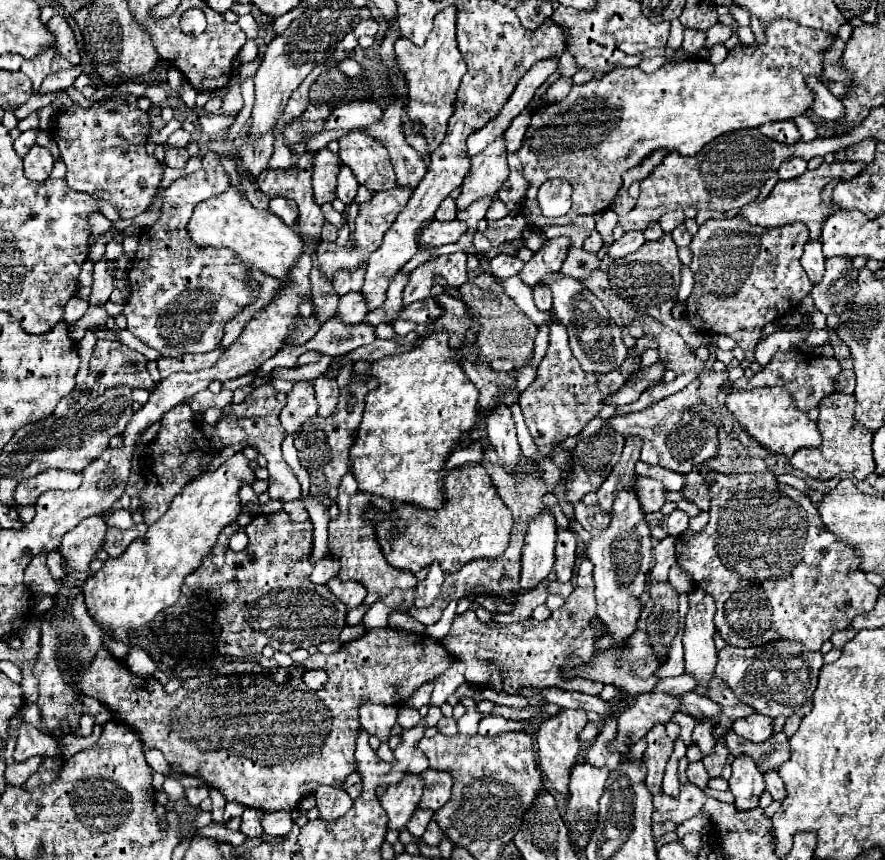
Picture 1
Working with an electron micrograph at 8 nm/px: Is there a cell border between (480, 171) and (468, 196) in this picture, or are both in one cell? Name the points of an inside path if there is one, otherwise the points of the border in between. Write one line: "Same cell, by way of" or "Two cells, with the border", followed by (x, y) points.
Same cell, by way of (480, 187)

